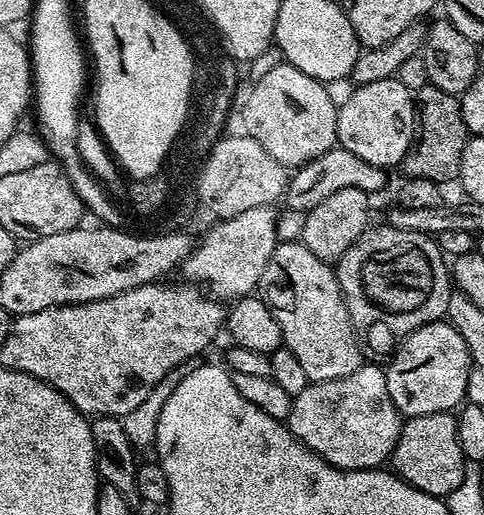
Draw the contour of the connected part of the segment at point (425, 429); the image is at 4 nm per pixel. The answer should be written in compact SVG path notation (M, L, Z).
M451 412L421 414L404 419L397 446L389 461L395 475L412 484L417 490L425 490L425 494L440 498L445 498L453 490L457 490L468 469L461 442L457 438L458 425L458 419Z

